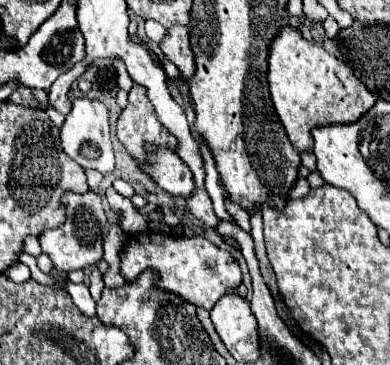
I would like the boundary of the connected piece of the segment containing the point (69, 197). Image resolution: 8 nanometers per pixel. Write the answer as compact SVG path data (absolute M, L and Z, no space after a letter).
M93 191L83 193L83 195L65 193L65 207L67 207L67 221L61 227L49 229L47 233L39 237L43 253L51 257L55 269L61 273L97 265L103 259L103 237L109 231L107 217L101 207L101 197Z

